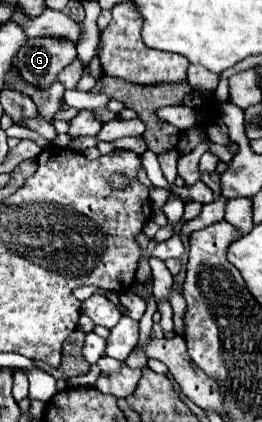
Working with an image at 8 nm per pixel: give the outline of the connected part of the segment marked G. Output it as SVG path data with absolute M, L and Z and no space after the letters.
M27 39L17 53L17 71L25 81L37 87L49 87L53 81L57 81L57 73L75 57L75 45L69 39Z

